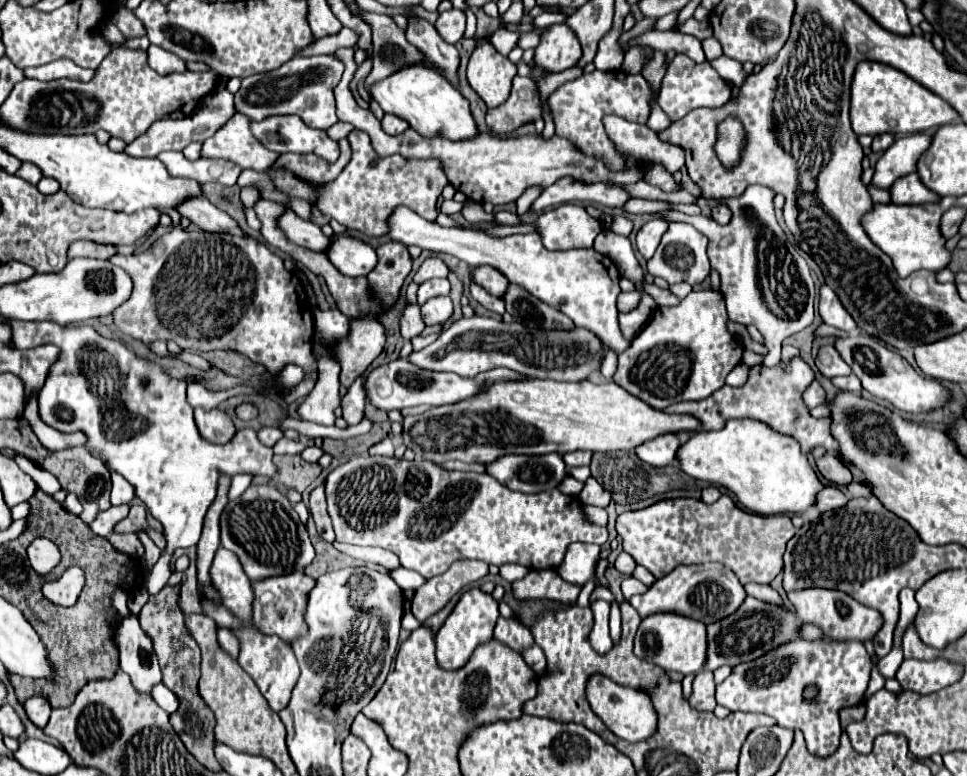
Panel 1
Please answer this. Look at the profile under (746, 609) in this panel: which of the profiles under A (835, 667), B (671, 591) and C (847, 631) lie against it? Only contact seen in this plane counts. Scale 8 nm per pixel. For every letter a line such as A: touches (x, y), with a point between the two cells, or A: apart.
A: touches (766, 653)
B: touches (730, 614)
C: touches (798, 616)

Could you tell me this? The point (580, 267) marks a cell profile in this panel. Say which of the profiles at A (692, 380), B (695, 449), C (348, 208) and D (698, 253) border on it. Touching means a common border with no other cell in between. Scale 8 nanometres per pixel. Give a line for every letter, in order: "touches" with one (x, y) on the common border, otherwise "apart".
A: touches (625, 349)
B: apart
C: touches (412, 211)
D: apart

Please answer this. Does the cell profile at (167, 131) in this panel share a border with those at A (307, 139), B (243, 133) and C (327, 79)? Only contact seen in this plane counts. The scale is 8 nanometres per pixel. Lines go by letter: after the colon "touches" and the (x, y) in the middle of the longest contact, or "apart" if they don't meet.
A: apart
B: touches (220, 128)
C: touches (234, 103)

